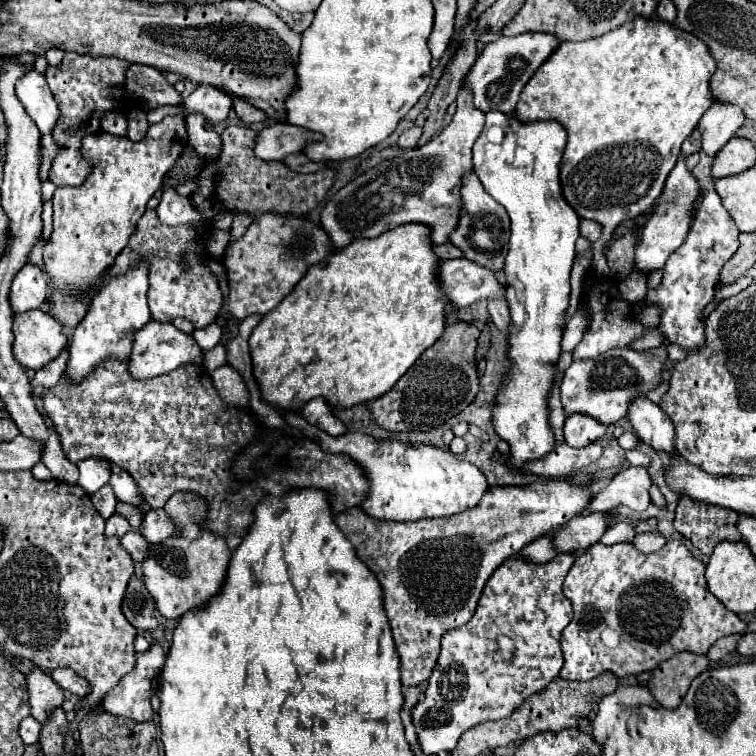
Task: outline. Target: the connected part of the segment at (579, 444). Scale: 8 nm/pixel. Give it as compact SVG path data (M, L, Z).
M572 414L564 422L564 444L572 448L584 448L590 442L596 442L604 436L606 426L594 422L594 418L586 418L582 414Z

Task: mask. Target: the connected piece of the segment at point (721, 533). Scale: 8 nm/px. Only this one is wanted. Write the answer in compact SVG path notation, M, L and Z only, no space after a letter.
M722 508L722 514L718 514L718 520L714 522L710 518L698 520L692 516L674 518L674 528L706 556L712 554L718 542L724 542L724 540L740 542L742 540L742 534L738 532L736 524L738 524L738 514L726 508Z

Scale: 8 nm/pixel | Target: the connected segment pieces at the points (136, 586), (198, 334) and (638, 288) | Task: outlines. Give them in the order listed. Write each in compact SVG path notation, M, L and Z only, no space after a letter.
M132 576L128 582L122 610L124 610L126 620L138 630L154 630L158 626L154 598L146 590L144 582L136 576Z
M212 322L210 326L206 328L196 328L192 332L192 338L194 342L202 348L202 350L208 350L208 348L214 348L218 342L220 342L220 336L222 336L222 330L216 322Z
M630 272L624 280L618 282L618 292L628 304L641 304L644 302L647 294L647 275L640 272Z

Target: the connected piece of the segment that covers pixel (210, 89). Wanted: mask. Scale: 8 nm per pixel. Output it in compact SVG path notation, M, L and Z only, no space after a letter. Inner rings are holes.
M196 86L196 90L184 100L184 110L200 112L212 124L226 120L230 108L232 96L214 86Z

